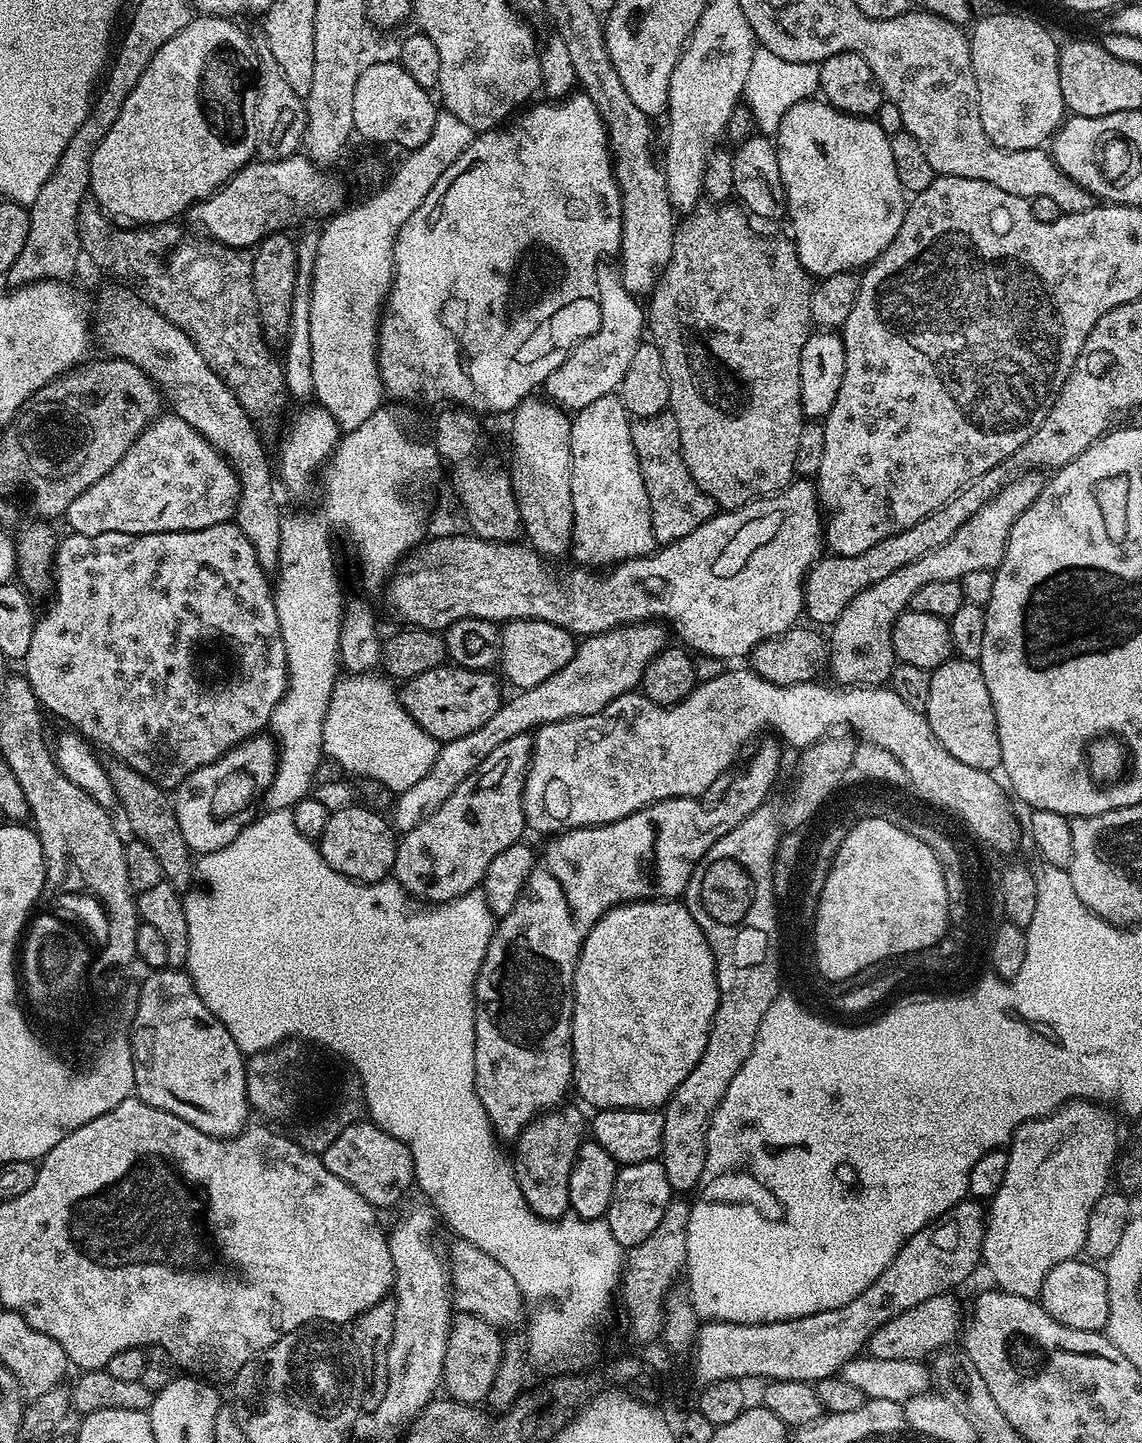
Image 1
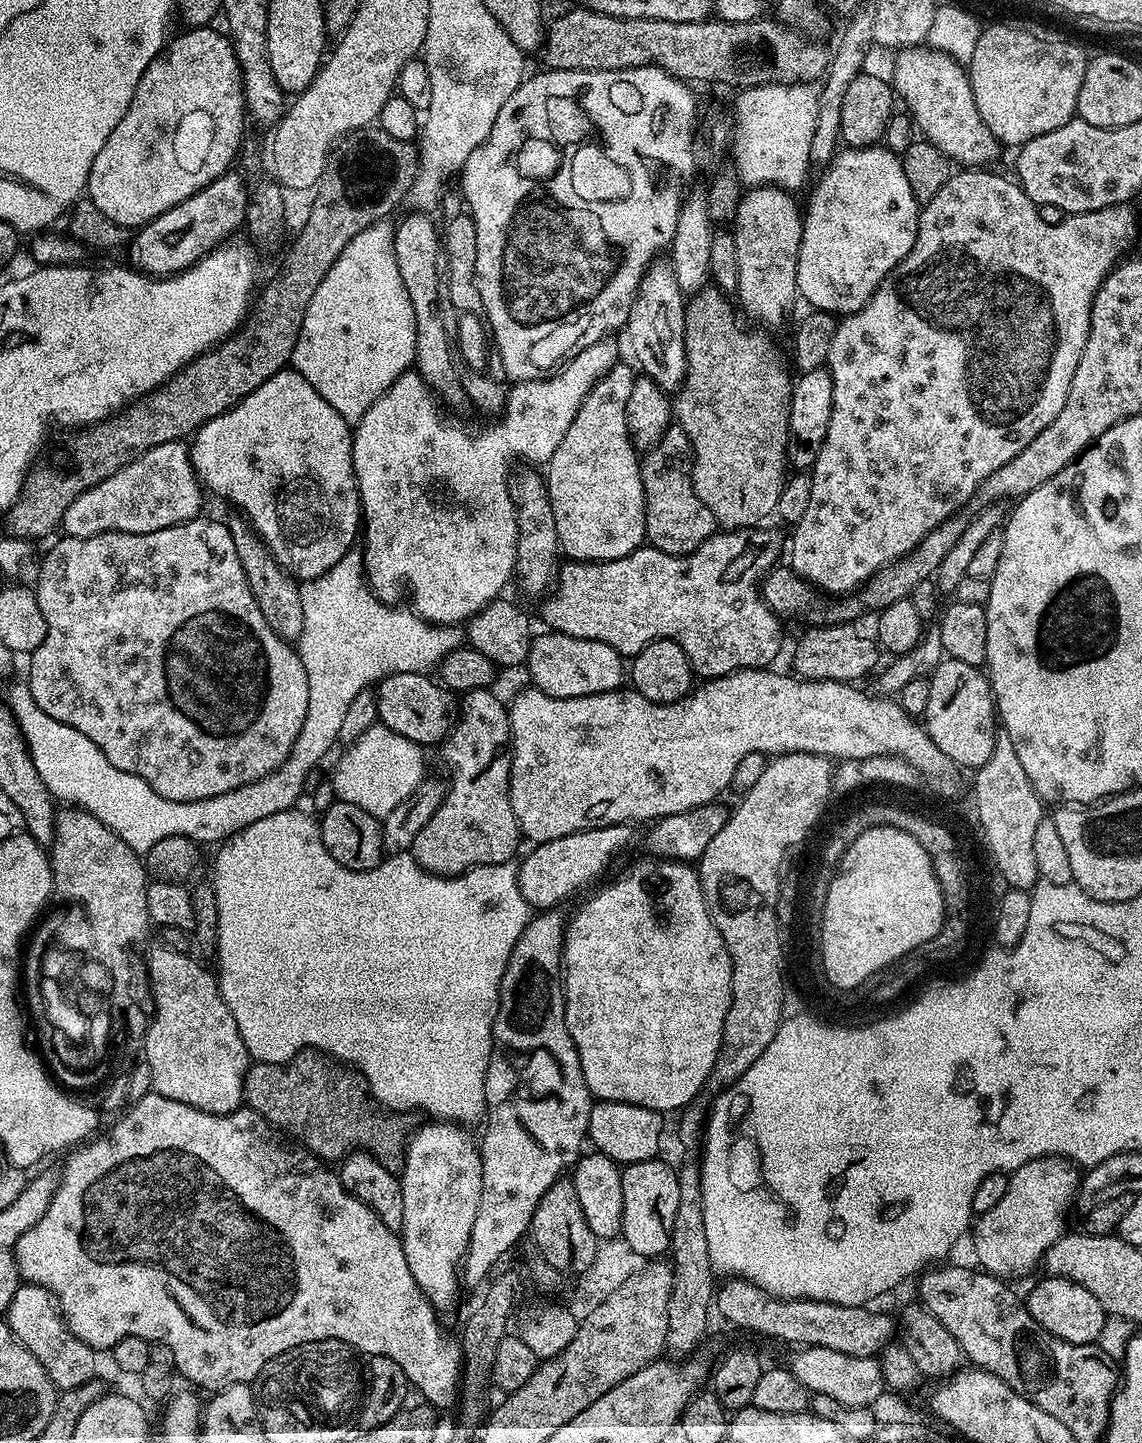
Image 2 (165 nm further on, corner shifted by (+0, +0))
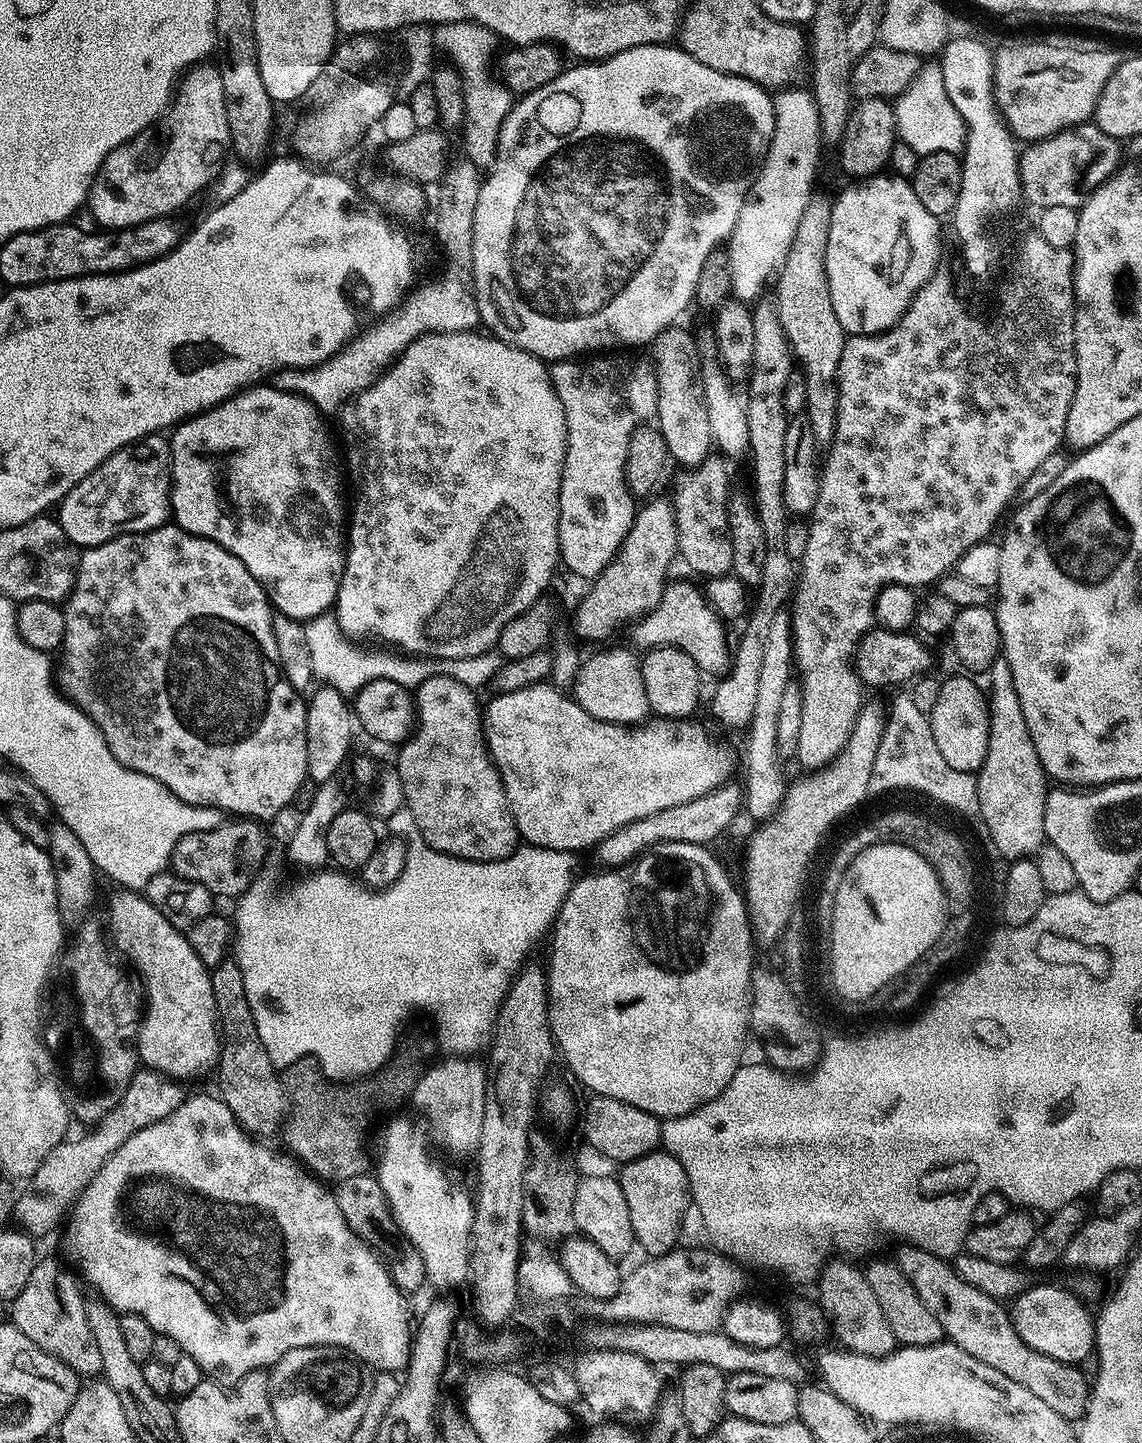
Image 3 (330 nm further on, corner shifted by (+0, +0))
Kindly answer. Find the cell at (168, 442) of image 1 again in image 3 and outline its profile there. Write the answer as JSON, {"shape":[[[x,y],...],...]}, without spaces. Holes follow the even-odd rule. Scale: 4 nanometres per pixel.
{"shape":[[[153,434],[126,448],[119,448],[64,496],[58,505],[58,519],[73,545],[81,549],[93,548],[102,542],[110,542],[115,536],[124,536],[127,532],[149,532],[169,523],[172,511],[172,446],[162,437]]]}

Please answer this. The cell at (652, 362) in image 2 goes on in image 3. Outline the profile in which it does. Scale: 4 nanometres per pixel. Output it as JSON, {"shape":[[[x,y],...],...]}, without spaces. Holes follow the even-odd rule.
{"shape":[[[664,327],[650,345],[650,359],[656,370],[658,386],[655,419],[660,433],[666,438],[669,457],[684,464],[682,466],[695,466],[708,458],[714,441],[710,418],[706,414],[704,387],[700,381],[698,340],[680,327]]]}

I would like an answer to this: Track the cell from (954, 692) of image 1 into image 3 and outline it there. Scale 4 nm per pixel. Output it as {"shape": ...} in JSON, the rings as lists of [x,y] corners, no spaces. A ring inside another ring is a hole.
{"shape":[[[959,675],[943,677],[940,680],[938,699],[934,701],[934,710],[930,713],[932,733],[934,734],[934,742],[938,742],[938,750],[942,754],[942,758],[946,760],[947,765],[954,767],[956,770],[975,774],[980,771],[982,762],[988,753],[988,735],[990,734],[988,698],[985,689],[983,687],[979,688],[972,681],[975,679],[971,675]]]}

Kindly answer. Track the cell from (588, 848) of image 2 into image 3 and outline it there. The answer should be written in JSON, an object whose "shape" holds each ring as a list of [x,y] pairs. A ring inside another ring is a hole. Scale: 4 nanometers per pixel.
{"shape":[[[725,782],[712,792],[702,794],[702,798],[694,798],[690,802],[682,802],[682,806],[670,806],[658,814],[650,814],[641,820],[630,822],[618,830],[611,832],[605,840],[600,841],[598,851],[600,860],[604,863],[605,869],[620,868],[624,864],[630,864],[637,856],[661,845],[670,842],[686,842],[687,844],[711,845],[711,840],[716,840],[732,824],[732,819],[736,816],[736,811],[742,808],[742,788],[739,783]]]}

